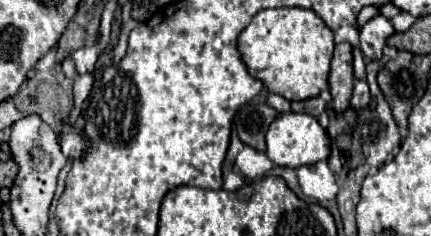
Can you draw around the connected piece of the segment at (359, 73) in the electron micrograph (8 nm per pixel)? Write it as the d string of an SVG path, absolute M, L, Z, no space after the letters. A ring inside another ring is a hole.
M354 46L354 76L358 80L366 80L366 60L358 46Z

